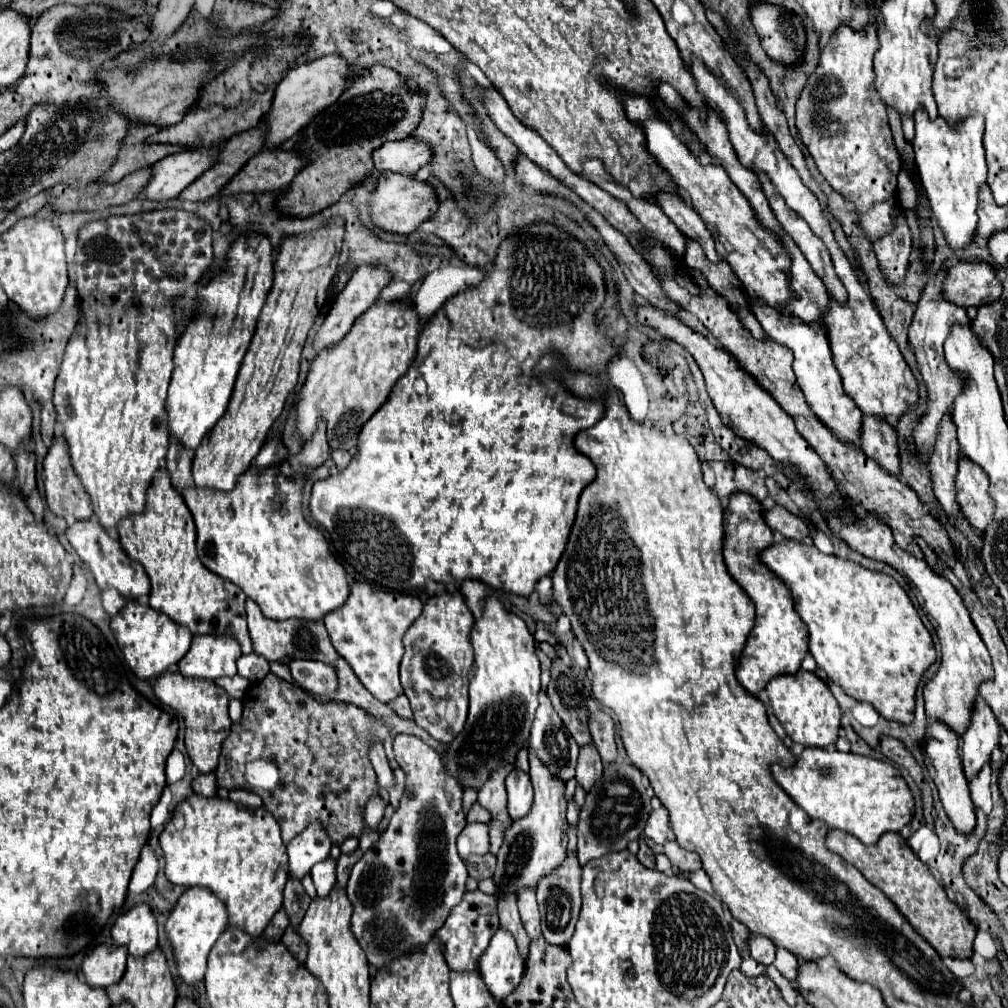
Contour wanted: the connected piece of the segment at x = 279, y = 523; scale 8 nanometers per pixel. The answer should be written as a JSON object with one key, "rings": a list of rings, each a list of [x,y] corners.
{"rings":[[[267,470],[267,474],[263,474],[263,478],[255,478],[251,472],[243,474],[243,478],[239,478],[239,486],[231,492],[231,494],[211,494],[211,490],[199,490],[197,486],[191,486],[191,490],[187,490],[187,494],[183,494],[185,498],[185,504],[187,508],[191,510],[193,514],[193,520],[195,520],[195,526],[197,526],[197,554],[199,554],[199,560],[217,576],[221,578],[227,578],[231,580],[233,584],[237,584],[247,598],[255,600],[257,606],[261,608],[261,612],[265,614],[265,618],[271,618],[271,620],[289,620],[289,618],[303,618],[303,620],[309,620],[309,622],[319,622],[323,620],[329,612],[341,608],[347,598],[349,598],[349,584],[347,584],[347,572],[345,568],[333,558],[333,554],[329,552],[329,546],[325,542],[325,536],[319,528],[311,526],[305,522],[303,518],[303,512],[301,512],[301,478],[303,474],[299,474],[299,478],[285,478],[281,476],[279,470]]]}

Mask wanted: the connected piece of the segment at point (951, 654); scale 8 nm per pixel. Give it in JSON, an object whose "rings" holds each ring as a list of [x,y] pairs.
{"rings":[[[843,496],[843,500],[845,500],[843,506],[839,506],[837,510],[823,512],[831,534],[843,540],[851,550],[857,550],[863,556],[887,562],[897,572],[905,574],[905,578],[915,586],[917,602],[927,614],[929,622],[933,624],[939,636],[939,642],[941,642],[939,670],[925,684],[925,712],[929,718],[939,718],[947,722],[951,730],[961,734],[967,728],[967,718],[971,714],[971,702],[975,700],[979,682],[983,682],[983,678],[991,678],[991,658],[987,658],[987,648],[969,618],[961,596],[957,594],[955,586],[947,578],[943,578],[933,568],[929,568],[925,558],[917,558],[915,554],[899,548],[893,540],[891,528],[875,512],[863,512],[847,496]]]}

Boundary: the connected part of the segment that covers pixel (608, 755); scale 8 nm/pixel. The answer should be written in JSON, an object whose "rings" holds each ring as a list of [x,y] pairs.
{"rings":[[[599,712],[597,716],[591,714],[589,718],[591,718],[593,744],[597,746],[603,764],[615,762],[617,748],[615,748],[615,724],[613,724],[613,720],[605,712]]]}

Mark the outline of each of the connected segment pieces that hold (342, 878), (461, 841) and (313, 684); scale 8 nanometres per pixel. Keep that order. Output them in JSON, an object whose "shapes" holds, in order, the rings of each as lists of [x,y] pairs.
{"shapes":[[[[355,850],[353,854],[341,854],[339,860],[337,860],[337,884],[339,888],[345,888],[347,886],[347,880],[349,880],[349,872],[351,872],[351,866],[361,858],[361,850]]],[[[467,824],[457,838],[457,850],[463,860],[473,854],[487,854],[489,852],[489,834],[487,824]]],[[[289,662],[293,680],[317,698],[337,692],[337,674],[323,662]]]]}

